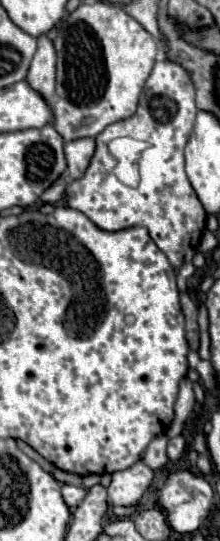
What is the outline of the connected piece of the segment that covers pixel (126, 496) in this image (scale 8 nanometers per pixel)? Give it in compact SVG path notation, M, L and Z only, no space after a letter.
M137 462L125 470L111 474L109 484L109 500L115 506L133 506L139 502L143 492L153 482L153 470L143 462Z

